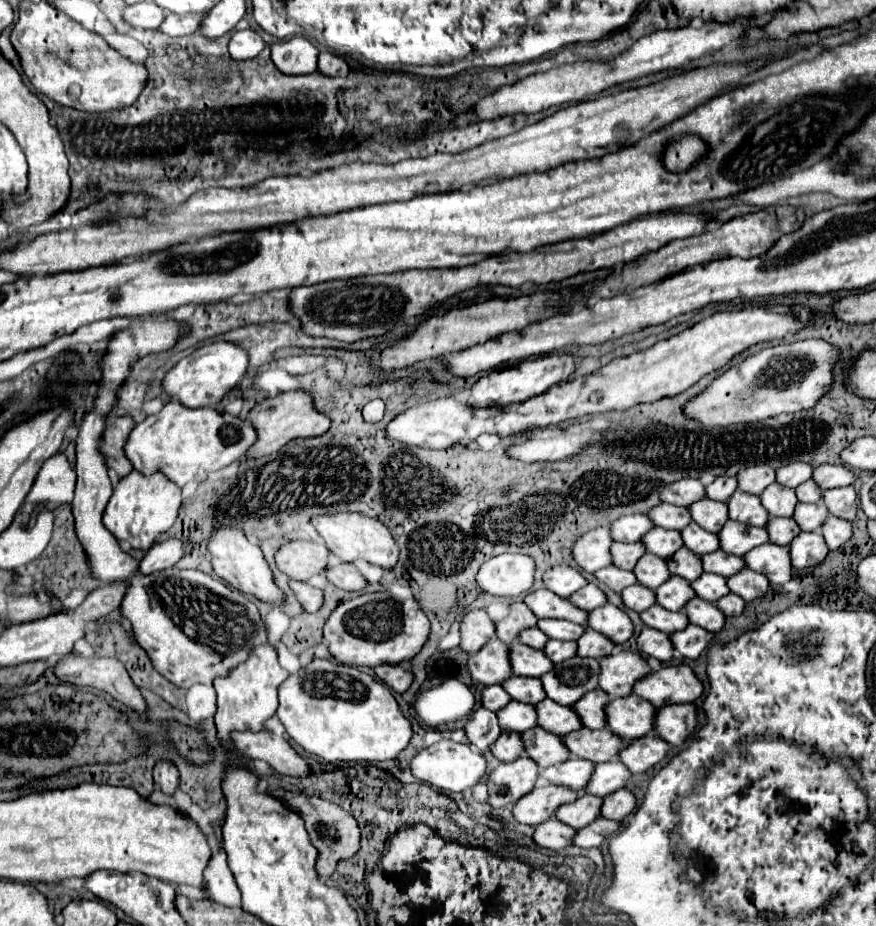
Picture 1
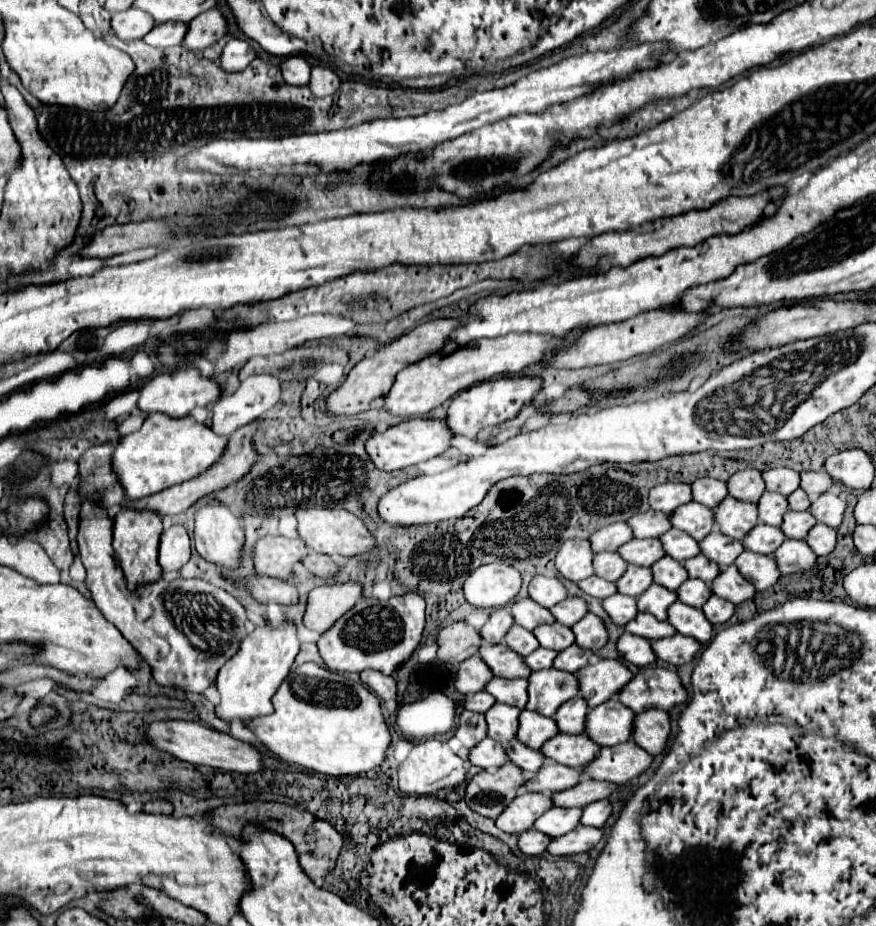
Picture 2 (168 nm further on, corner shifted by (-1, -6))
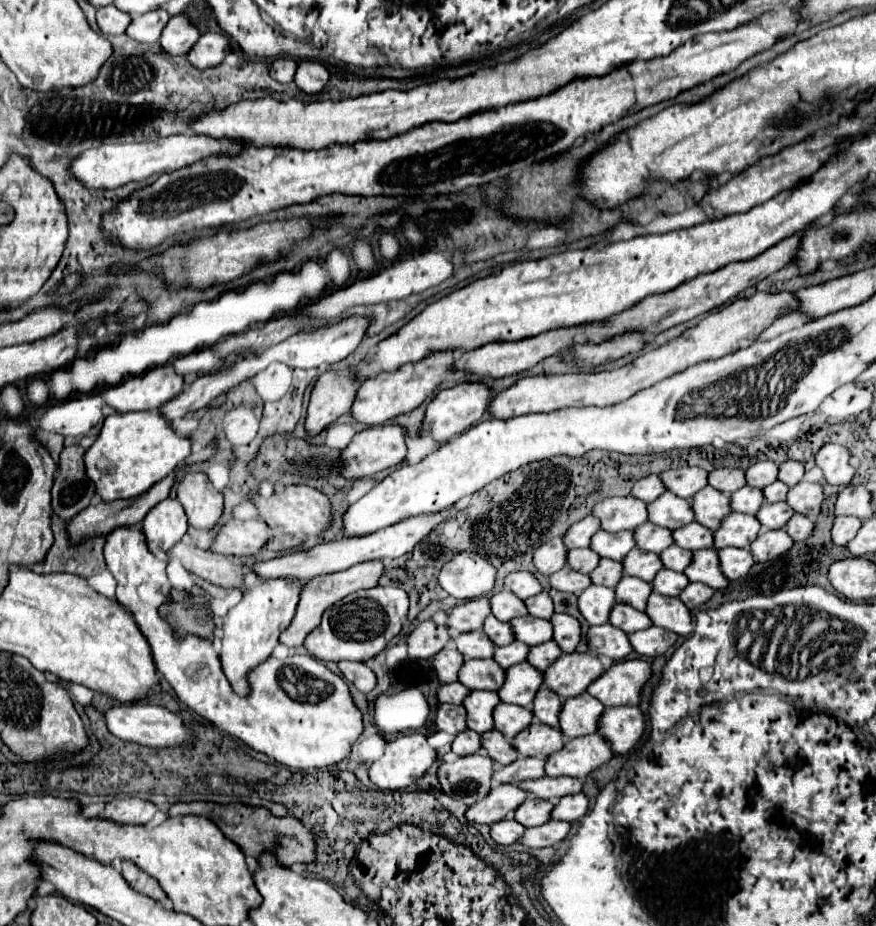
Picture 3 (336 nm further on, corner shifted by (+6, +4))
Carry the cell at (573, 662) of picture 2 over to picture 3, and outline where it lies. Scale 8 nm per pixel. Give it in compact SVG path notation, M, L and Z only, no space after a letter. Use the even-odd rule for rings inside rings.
M553 640L545 642L545 644L537 644L529 650L527 662L533 664L533 668L537 668L539 672L543 672L551 662L555 662L561 656L561 648L557 648L557 644Z

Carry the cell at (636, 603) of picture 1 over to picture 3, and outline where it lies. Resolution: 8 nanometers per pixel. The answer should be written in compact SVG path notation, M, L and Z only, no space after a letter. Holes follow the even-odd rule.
M589 586L577 598L579 612L589 626L607 624L613 604L615 604L613 588L605 588L605 586Z

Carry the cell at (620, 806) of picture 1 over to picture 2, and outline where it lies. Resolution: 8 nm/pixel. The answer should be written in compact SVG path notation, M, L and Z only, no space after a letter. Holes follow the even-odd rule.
M608 798L604 800L598 800L598 802L592 802L584 808L584 814L582 814L582 824L584 826L596 826L596 828L602 828L606 824L606 820L612 816L612 804Z

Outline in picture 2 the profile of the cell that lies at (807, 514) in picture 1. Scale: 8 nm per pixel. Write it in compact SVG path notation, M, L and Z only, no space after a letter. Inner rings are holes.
M788 510L784 514L784 522L782 522L782 530L788 538L806 538L808 530L816 524L816 518L812 518L812 512L792 512Z

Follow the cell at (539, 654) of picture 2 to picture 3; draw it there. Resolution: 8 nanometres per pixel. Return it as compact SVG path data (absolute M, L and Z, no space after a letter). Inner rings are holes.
M511 642L507 646L501 646L495 650L495 660L497 664L501 664L501 668L509 668L513 664L519 664L527 658L527 652L529 652L529 646L527 644L521 644L521 642Z

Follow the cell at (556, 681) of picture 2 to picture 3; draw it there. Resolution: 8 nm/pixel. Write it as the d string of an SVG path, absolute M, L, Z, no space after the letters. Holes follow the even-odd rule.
M521 662L505 670L505 684L497 690L497 696L505 704L517 704L529 708L533 696L543 684L543 674L537 672L531 664Z

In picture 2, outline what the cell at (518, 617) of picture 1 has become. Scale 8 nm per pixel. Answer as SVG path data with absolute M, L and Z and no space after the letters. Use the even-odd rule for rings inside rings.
M498 608L492 610L490 620L484 624L484 628L480 630L484 642L488 644L500 644L504 640L504 634L508 634L508 630L512 628L512 614L506 608Z

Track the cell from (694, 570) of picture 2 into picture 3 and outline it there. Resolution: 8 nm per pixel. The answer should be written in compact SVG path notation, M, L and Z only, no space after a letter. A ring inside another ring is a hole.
M669 546L665 548L665 552L659 554L661 562L665 568L669 570L675 570L675 572L683 572L687 566L689 566L689 560L691 560L691 552L689 550L683 550L679 546Z

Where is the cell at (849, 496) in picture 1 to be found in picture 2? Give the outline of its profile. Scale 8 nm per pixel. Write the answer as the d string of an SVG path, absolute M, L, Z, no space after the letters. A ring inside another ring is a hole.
M832 492L820 494L818 498L814 498L810 506L810 512L816 516L816 520L832 528L840 526L840 522L844 520L844 510L846 510L846 502L840 496L834 496Z

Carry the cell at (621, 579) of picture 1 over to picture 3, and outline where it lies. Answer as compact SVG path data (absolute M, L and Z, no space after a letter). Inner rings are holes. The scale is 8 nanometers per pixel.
M569 566L561 568L561 572L551 574L549 584L551 584L551 588L555 588L559 592L569 592L569 594L581 594L587 586L591 586L587 574L575 572Z

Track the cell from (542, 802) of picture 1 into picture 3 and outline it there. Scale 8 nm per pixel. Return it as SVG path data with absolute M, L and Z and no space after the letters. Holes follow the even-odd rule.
M499 784L489 790L485 800L469 806L465 818L475 824L495 824L507 818L507 814L511 814L513 808L517 808L525 798L527 792L519 790L515 784Z

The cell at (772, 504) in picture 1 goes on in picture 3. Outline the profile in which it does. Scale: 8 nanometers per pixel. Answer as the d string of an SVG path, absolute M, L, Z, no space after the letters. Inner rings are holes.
M739 488L737 492L729 494L729 506L733 512L741 512L747 510L745 514L755 514L763 504L763 492L759 488Z

